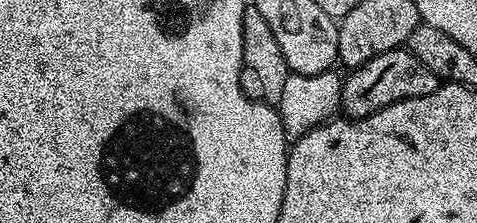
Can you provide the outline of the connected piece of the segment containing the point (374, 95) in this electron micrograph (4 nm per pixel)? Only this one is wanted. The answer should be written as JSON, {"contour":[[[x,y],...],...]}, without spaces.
{"contour":[[[406,47],[394,48],[391,52],[378,52],[372,60],[346,74],[348,76],[343,80],[341,108],[351,118],[371,116],[390,104],[433,94],[433,90],[437,90],[441,83],[433,70],[429,70],[429,66],[425,66],[425,62],[421,62]]]}

